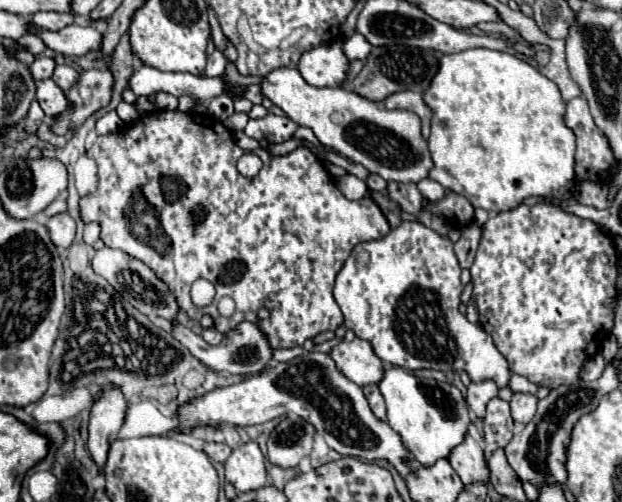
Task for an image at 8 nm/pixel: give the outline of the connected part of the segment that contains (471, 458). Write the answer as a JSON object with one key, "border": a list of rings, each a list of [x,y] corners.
{"border":[[[467,434],[465,442],[451,452],[449,464],[459,474],[463,484],[489,484],[489,466],[483,446],[471,434]]]}

